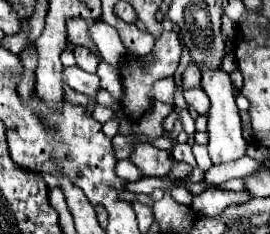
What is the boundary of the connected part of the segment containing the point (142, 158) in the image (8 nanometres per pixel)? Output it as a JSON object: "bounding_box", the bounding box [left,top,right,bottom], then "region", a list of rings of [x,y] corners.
{"bounding_box":[131,144,173,176],"region":[[[137,144],[131,160],[145,176],[167,176],[173,166],[173,156],[167,150],[159,150],[151,144]]]}

